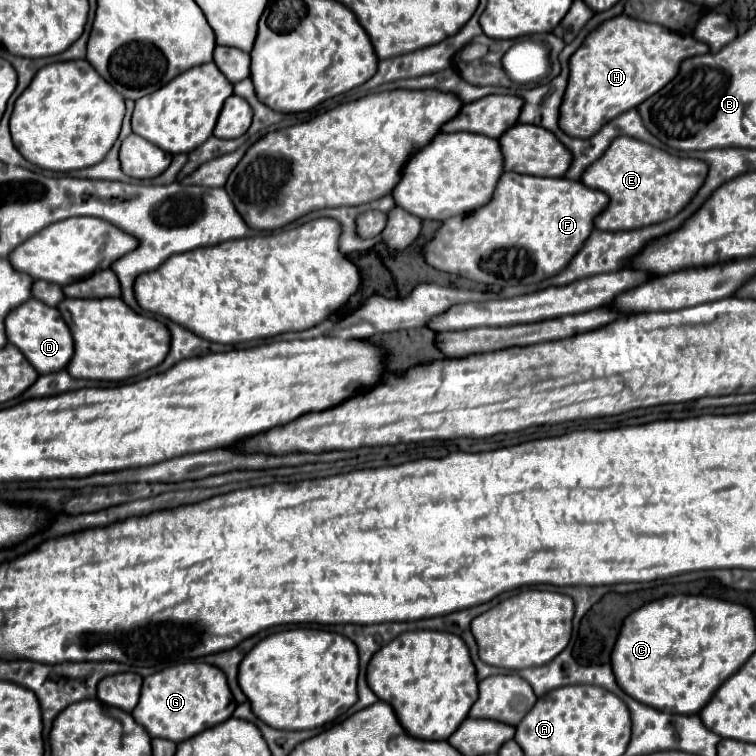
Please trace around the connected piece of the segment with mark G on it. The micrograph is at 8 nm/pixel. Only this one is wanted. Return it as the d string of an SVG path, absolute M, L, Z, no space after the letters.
M183 662L147 676L141 688L141 700L131 714L153 738L183 742L229 720L235 706L237 702L227 686L227 678L217 666L205 662Z

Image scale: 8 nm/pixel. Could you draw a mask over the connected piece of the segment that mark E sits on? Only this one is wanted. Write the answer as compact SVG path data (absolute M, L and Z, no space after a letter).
M619 136L607 148L607 154L585 170L581 182L609 194L611 202L595 220L595 228L617 232L659 224L677 216L703 186L707 170L709 166L703 160L681 158L631 136Z

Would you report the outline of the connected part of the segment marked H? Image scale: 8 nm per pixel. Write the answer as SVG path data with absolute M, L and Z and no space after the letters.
M625 14L603 22L569 60L571 76L561 104L561 130L575 138L591 138L611 118L637 108L669 84L685 58L707 52L709 46L697 42L693 36L671 32L659 24L633 20Z

